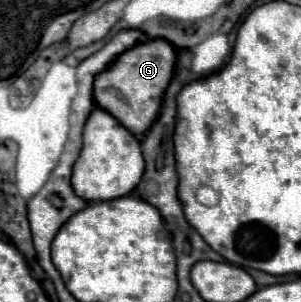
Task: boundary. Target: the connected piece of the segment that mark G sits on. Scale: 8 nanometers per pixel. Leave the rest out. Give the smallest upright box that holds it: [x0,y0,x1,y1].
[95,39,175,135]

